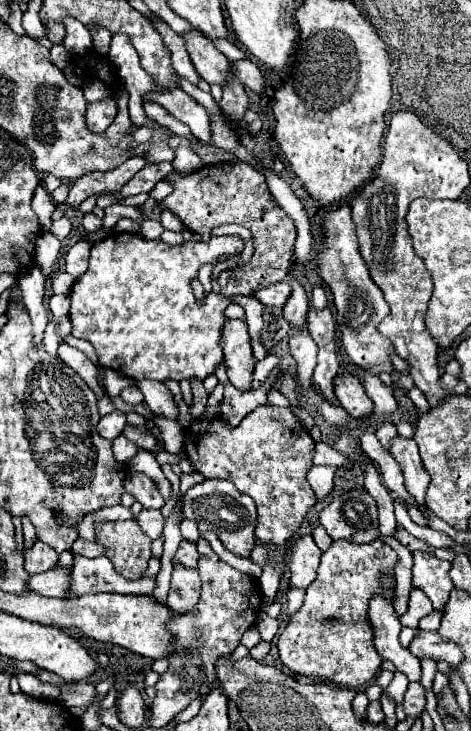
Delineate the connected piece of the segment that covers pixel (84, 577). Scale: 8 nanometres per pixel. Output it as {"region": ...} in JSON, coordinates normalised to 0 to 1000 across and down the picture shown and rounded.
{"region":[[[157,758],[155,803],[146,814],[180,814],[180,811],[291,811],[291,814],[321,814],[329,806],[329,789],[321,792],[291,792],[274,795],[257,789],[231,765],[219,762],[185,763]]]}

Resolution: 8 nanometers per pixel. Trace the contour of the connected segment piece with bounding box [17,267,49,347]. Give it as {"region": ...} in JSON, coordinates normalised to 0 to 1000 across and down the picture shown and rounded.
{"region":[[[79,365],[53,368],[40,382],[40,395],[45,395],[45,409],[49,417],[66,434],[70,442],[70,469],[74,475],[91,472],[91,453],[100,447],[100,423],[91,420],[91,401],[96,401],[96,379]]]}

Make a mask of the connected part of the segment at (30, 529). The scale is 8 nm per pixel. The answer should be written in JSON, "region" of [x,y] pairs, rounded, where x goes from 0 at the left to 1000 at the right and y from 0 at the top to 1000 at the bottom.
{"region":[[[49,706],[45,709],[47,718],[49,718],[49,733],[51,733],[51,750],[59,751],[70,744],[70,740],[74,740],[76,735],[76,726],[66,715],[64,710],[57,706]]]}

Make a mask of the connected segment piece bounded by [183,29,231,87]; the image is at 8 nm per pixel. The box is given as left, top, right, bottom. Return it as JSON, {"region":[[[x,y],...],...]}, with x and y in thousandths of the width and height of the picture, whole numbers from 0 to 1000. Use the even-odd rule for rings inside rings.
{"region":[[[406,40],[401,45],[389,48],[397,56],[397,70],[406,78],[406,86],[414,89],[418,100],[427,103],[427,108],[435,108],[439,114],[461,114],[461,116],[482,116],[490,100],[486,100],[486,81],[465,73],[448,56],[439,56],[435,48],[427,48],[423,42]]]}

